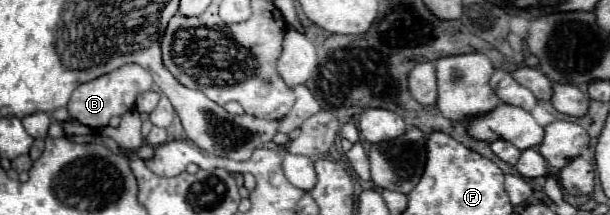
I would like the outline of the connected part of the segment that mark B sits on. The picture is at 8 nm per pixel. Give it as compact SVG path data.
M128 63L112 73L106 73L102 77L96 77L88 83L82 83L76 87L76 91L72 93L72 99L68 103L68 113L70 119L80 121L82 125L88 125L92 129L104 127L108 125L108 121L114 115L124 115L128 111L134 109L134 101L142 91L150 91L152 87L152 77L144 67L138 67L134 63Z

